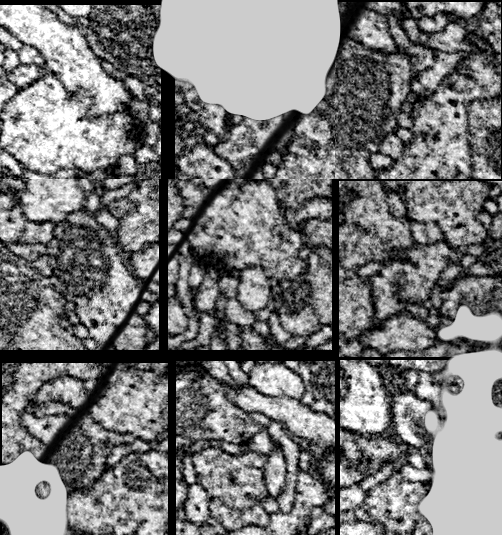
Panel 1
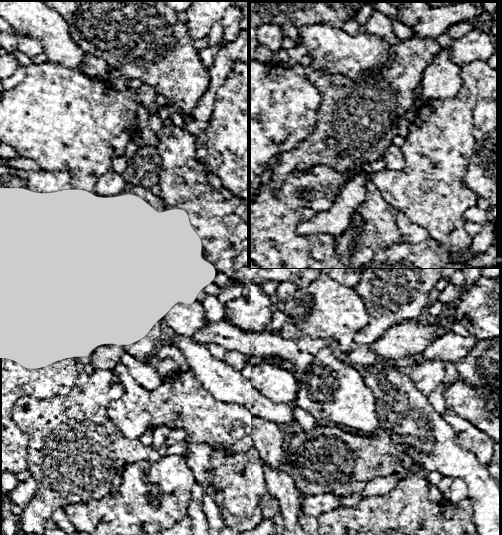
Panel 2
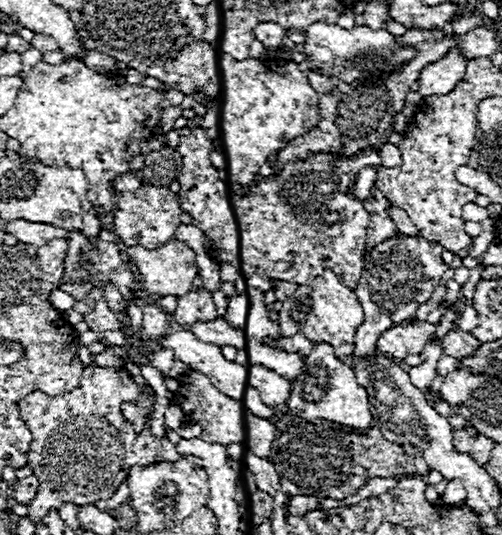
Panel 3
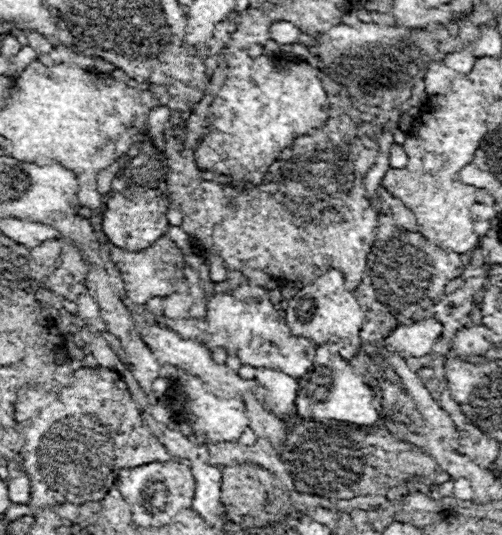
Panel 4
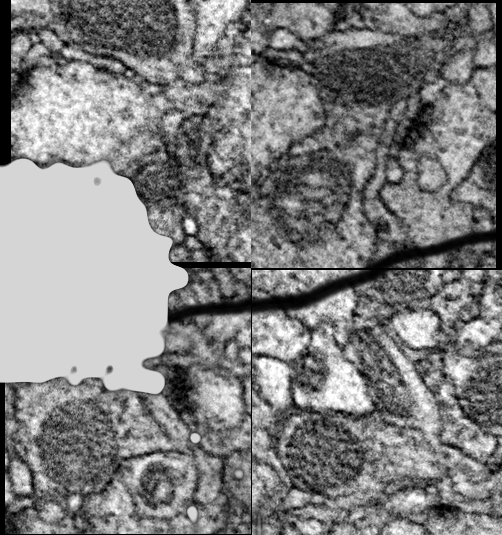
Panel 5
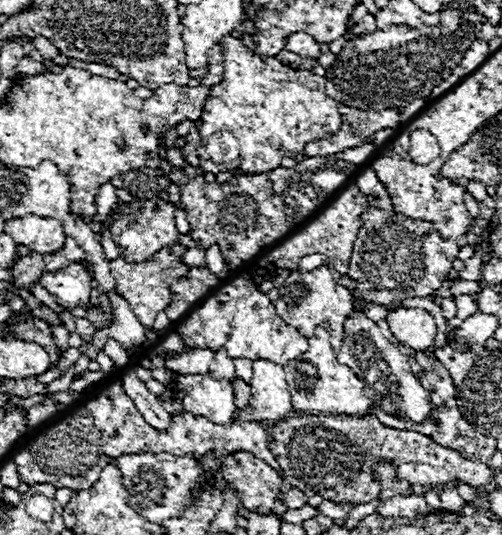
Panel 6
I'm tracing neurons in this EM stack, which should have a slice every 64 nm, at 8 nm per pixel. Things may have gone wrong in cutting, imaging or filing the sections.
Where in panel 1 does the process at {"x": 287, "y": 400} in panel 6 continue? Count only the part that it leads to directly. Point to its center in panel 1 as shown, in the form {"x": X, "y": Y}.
{"x": 277, "y": 380}

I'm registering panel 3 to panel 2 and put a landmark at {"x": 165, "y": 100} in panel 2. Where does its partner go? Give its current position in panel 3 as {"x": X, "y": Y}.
{"x": 184, "y": 97}

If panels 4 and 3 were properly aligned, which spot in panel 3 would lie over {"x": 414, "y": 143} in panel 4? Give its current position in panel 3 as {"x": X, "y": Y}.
{"x": 408, "y": 143}

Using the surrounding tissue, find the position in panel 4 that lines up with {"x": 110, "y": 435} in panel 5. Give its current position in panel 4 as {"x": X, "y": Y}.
{"x": 109, "y": 446}

